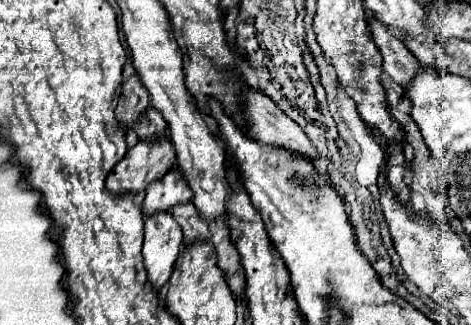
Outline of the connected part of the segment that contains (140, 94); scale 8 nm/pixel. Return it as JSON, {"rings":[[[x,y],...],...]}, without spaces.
{"rings":[[[133,74],[123,84],[123,92],[119,96],[119,104],[115,110],[117,120],[121,120],[121,124],[131,128],[133,122],[137,122],[141,118],[141,114],[145,112],[147,106],[149,106],[149,92],[141,84],[141,78],[137,74]]]}

